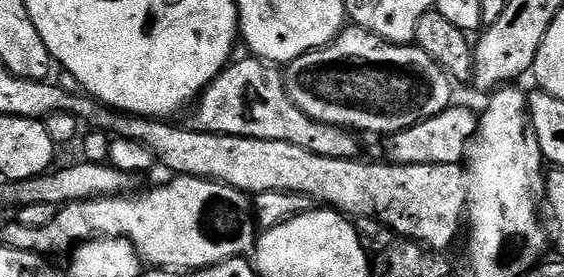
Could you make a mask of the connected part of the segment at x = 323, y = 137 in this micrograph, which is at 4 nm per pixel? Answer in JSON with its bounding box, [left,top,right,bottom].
[189,56,359,158]

